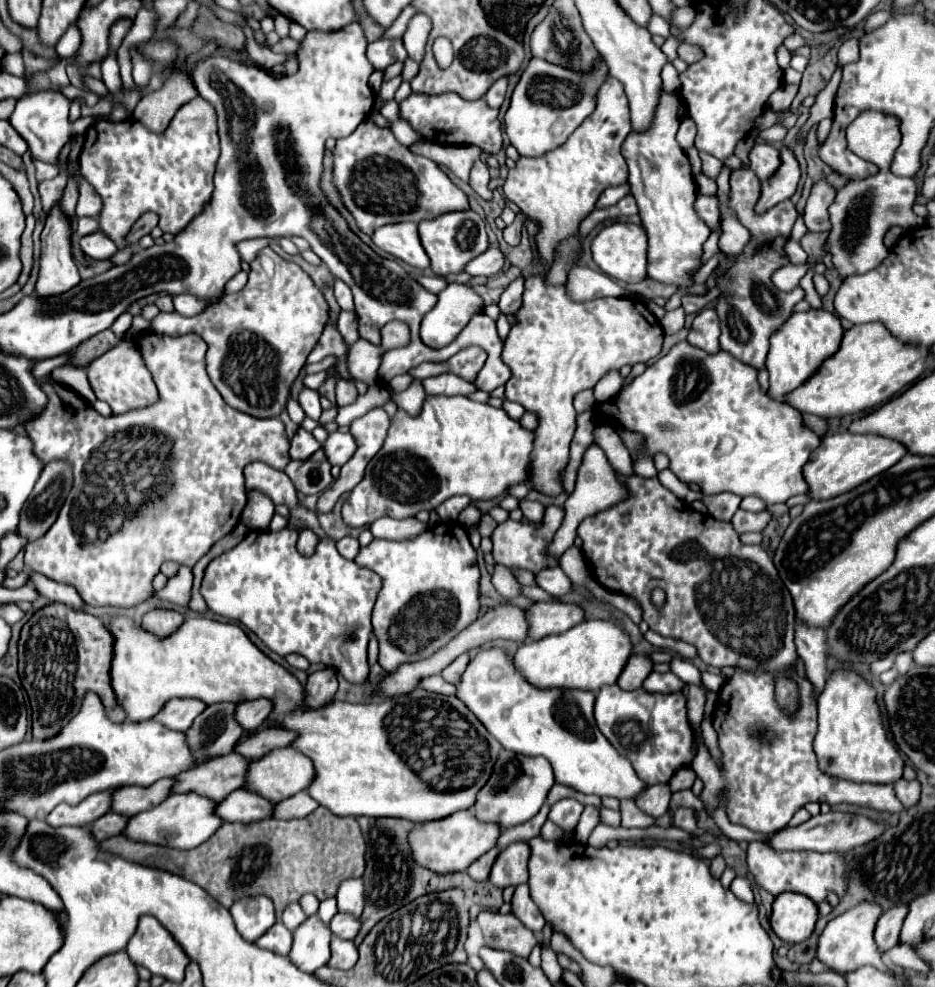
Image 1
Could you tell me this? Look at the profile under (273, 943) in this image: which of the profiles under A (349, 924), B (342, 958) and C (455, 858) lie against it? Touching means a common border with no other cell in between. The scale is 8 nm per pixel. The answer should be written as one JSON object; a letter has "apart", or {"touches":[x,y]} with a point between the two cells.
{"A":"apart","B":"apart","C":"apart"}

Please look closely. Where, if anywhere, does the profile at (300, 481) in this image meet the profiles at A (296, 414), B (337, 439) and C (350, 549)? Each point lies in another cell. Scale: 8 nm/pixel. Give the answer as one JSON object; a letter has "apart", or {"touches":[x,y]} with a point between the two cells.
{"A":"apart","B":{"touches":[325,456]},"C":"apart"}

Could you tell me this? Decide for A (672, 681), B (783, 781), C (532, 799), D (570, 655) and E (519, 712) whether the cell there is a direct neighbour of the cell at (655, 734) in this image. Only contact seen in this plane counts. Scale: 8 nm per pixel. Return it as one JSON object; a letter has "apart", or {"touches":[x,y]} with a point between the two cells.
{"A":{"touches":[660,692]},"B":{"touches":[694,756]},"C":"apart","D":{"touches":[603,686]},"E":{"touches":[613,746]}}

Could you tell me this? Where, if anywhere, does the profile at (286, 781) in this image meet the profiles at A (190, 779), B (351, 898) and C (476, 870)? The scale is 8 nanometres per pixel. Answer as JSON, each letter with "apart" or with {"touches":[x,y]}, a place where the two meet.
{"A":{"touches":[246,773]},"B":"apart","C":"apart"}

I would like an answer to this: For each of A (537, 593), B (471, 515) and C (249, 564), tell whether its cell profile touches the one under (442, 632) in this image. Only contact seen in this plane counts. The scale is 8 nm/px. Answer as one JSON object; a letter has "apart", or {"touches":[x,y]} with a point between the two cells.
{"A":"apart","B":{"touches":[461,525]},"C":{"touches":[378,593]}}

